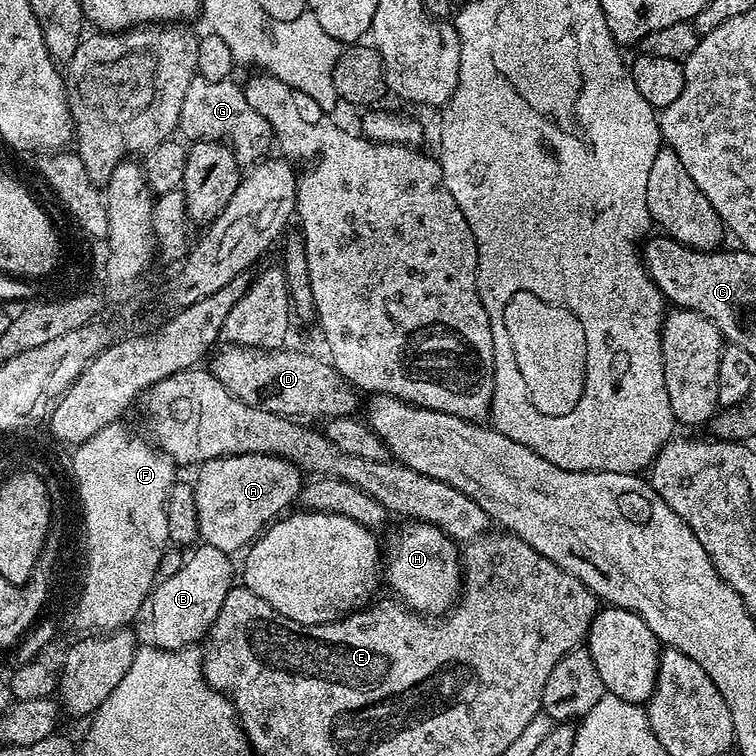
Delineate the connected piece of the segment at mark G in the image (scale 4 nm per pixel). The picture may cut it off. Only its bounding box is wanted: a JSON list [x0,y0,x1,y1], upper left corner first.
[178,78,274,166]

